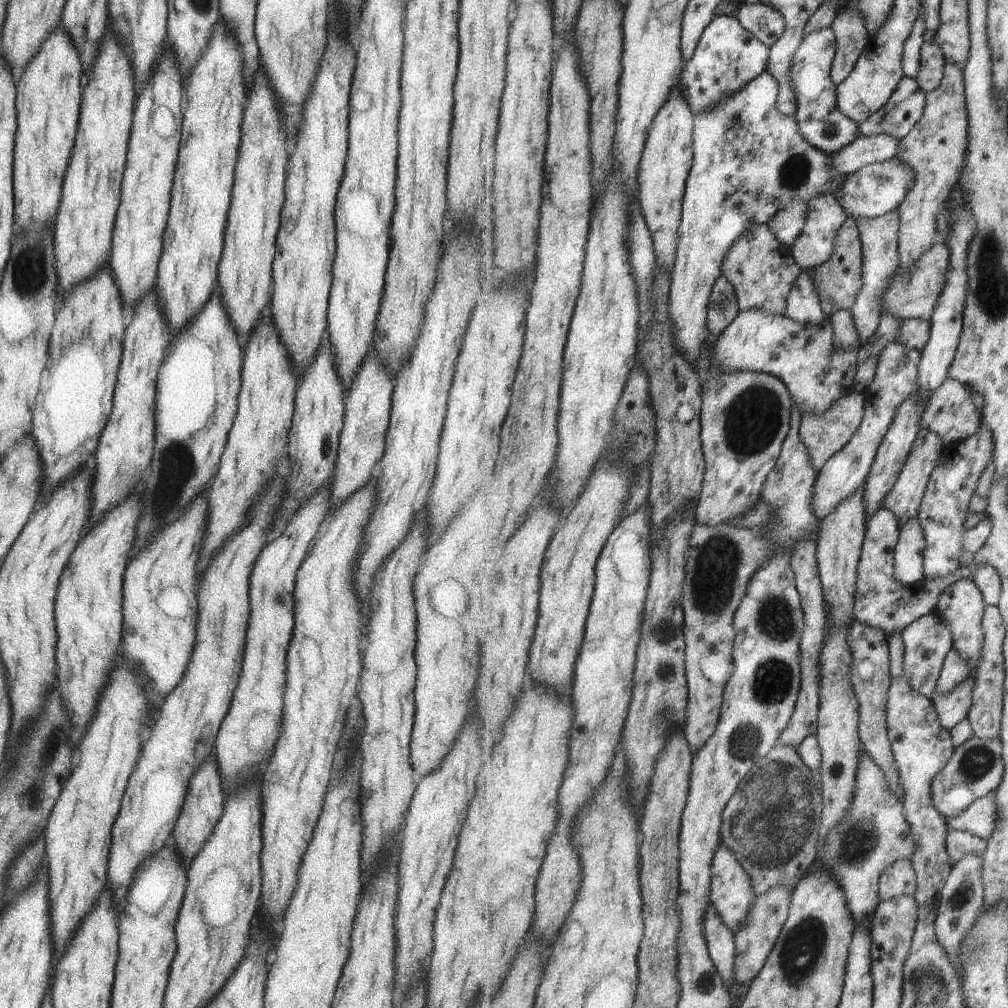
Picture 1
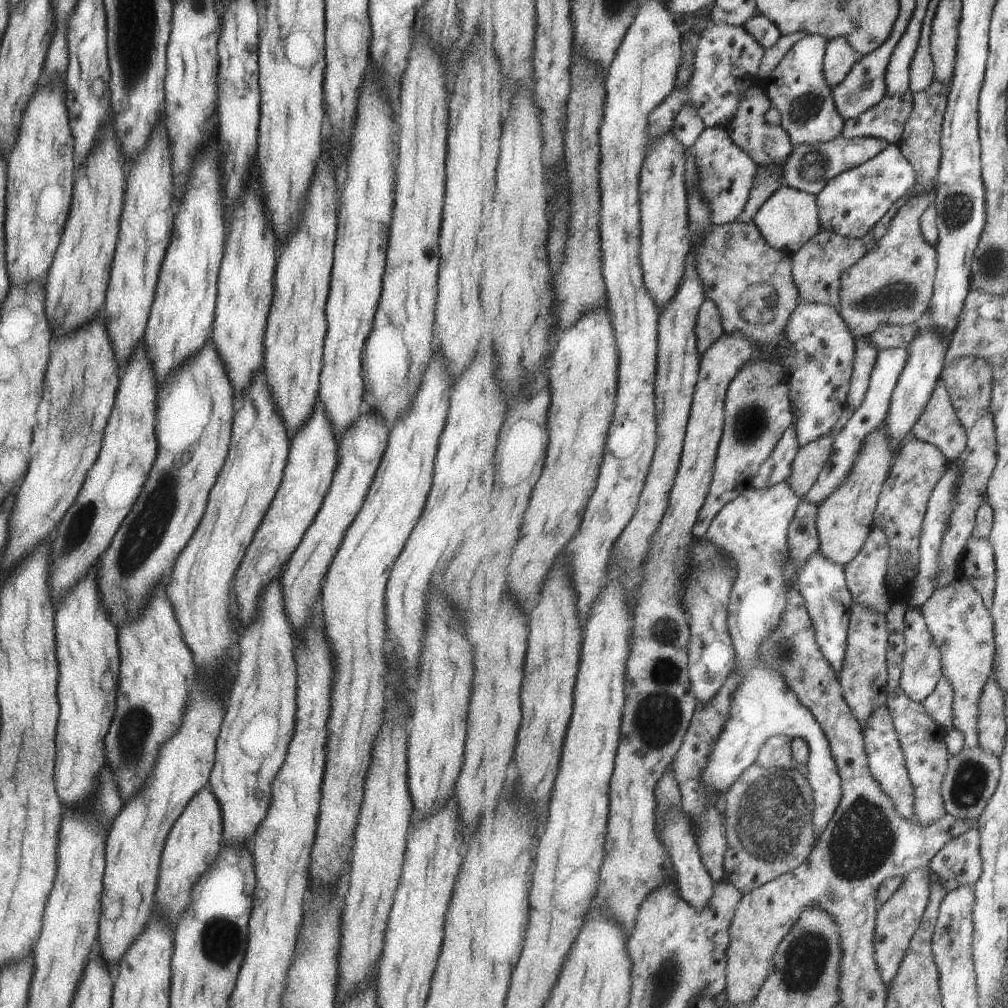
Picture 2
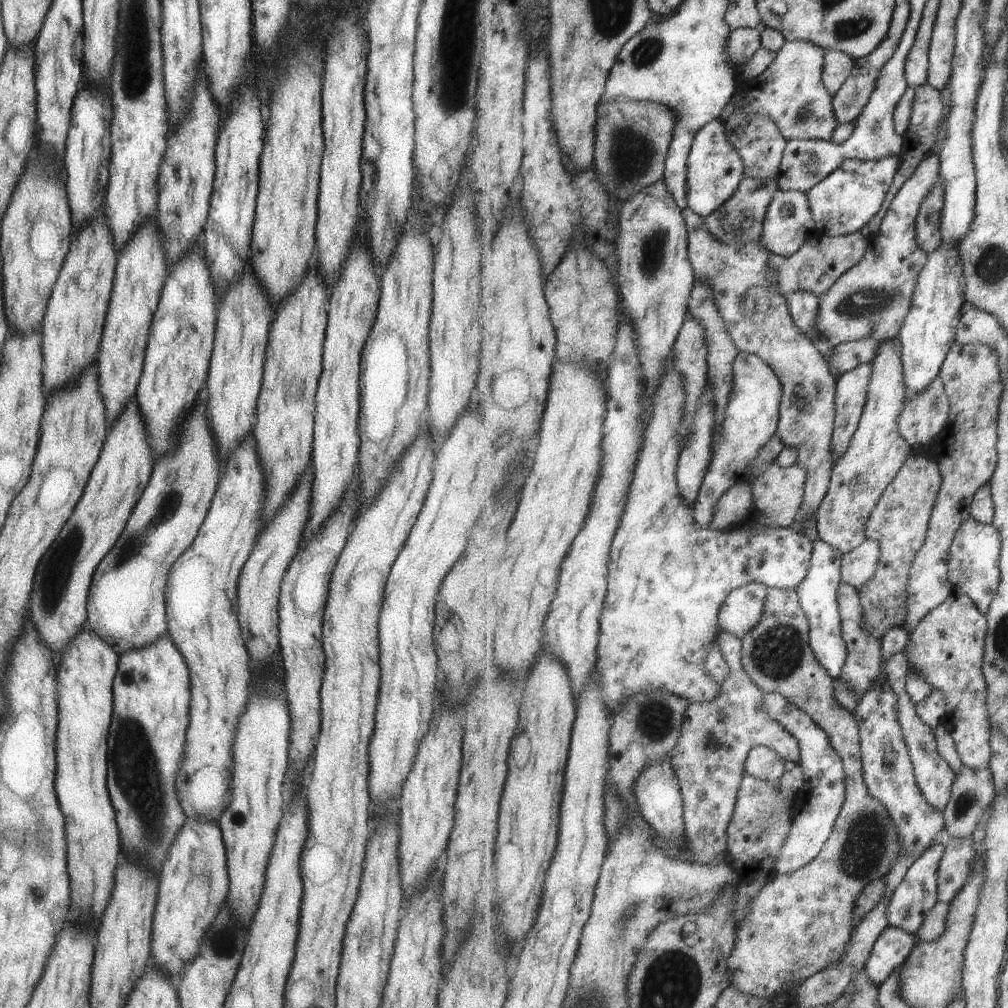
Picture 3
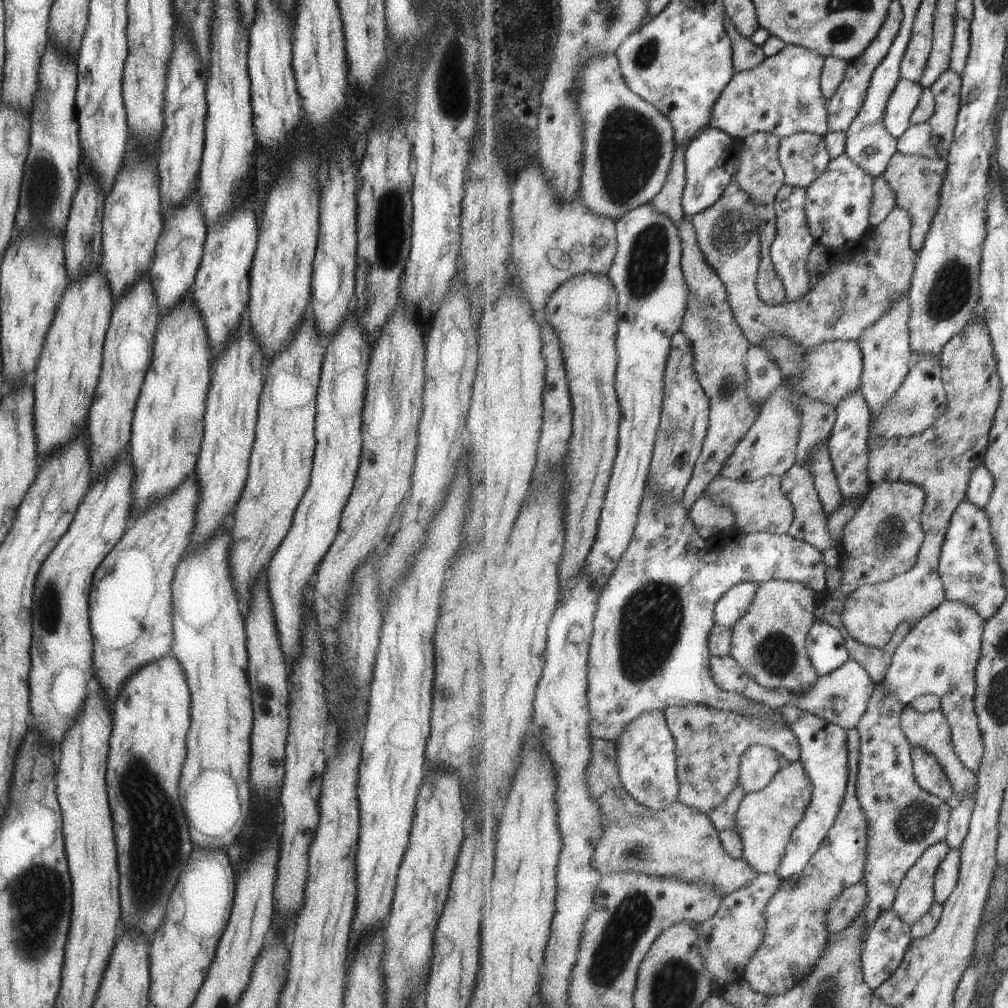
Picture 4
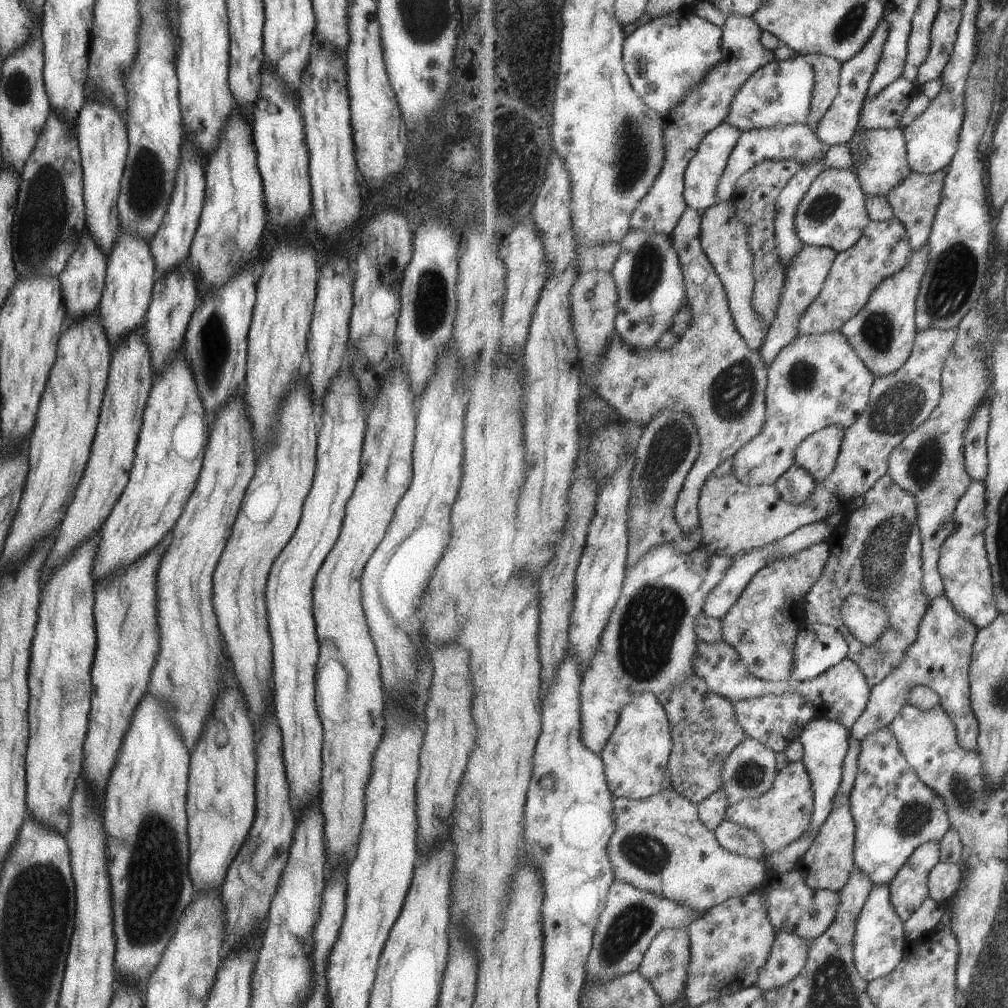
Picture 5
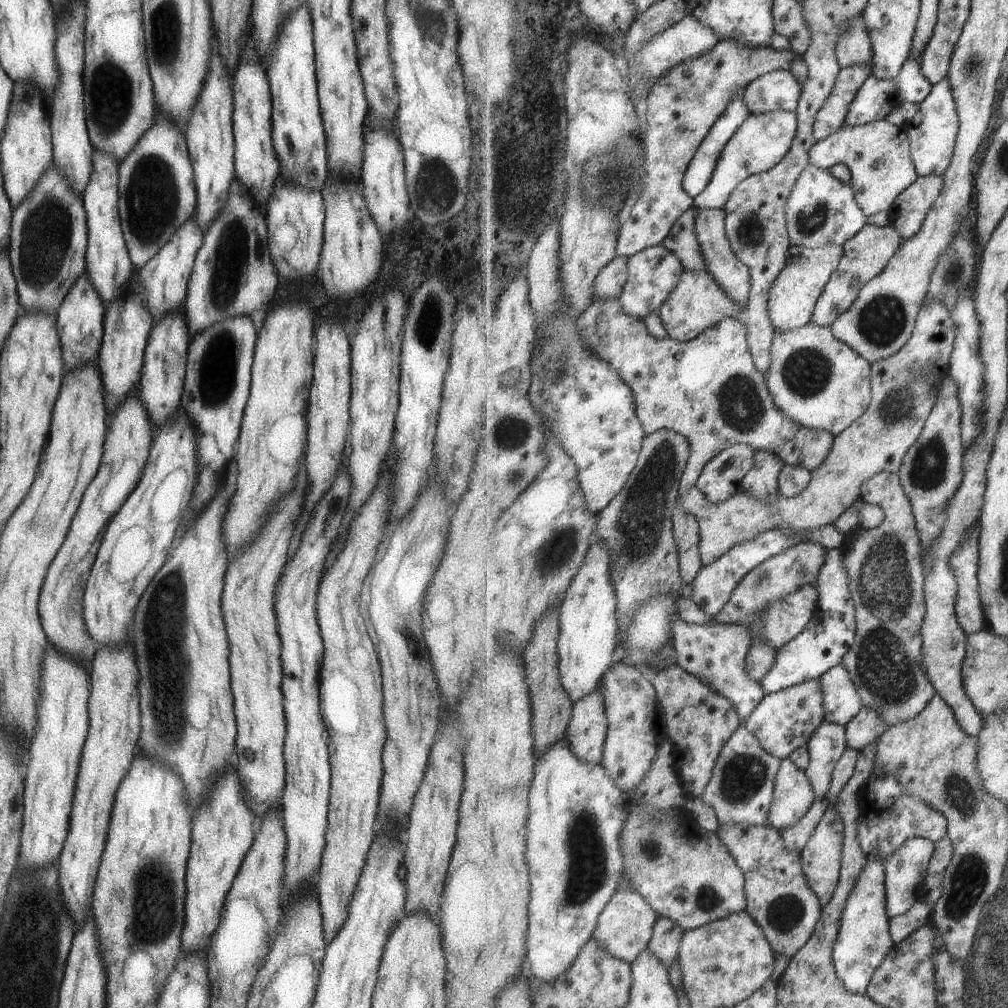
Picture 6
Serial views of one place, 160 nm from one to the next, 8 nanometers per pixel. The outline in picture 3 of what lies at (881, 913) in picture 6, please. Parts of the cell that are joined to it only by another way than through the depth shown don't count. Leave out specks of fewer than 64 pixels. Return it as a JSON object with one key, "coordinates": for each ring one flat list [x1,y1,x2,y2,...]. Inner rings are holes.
{"coordinates":[[888,925,871,951,864,971,879,987,906,963,916,938,905,929]]}

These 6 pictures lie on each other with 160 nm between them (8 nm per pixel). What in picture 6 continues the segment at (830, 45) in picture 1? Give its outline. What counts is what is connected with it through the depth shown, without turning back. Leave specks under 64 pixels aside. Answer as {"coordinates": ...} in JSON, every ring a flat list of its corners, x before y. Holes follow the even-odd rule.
{"coordinates":[[791,70,774,71,751,82,743,94,743,102,750,114,769,112,797,112,803,86]]}

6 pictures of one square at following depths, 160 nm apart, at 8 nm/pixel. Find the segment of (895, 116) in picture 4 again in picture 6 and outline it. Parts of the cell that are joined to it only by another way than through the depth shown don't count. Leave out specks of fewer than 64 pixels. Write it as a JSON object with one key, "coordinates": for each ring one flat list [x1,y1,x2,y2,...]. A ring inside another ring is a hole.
{"coordinates":[[871,75,851,104,843,129,885,120,901,104,895,79,885,80]]}

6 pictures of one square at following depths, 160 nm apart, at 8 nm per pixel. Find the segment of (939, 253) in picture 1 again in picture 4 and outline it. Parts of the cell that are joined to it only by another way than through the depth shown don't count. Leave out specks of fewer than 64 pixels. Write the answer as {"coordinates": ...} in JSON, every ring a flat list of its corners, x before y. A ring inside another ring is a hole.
{"coordinates":[[737,180,726,188,717,204,691,219,701,250,724,281,737,322,753,347,761,347,773,337,787,337,805,349,829,341,858,341,863,331,897,299,907,296,912,287,918,252,912,247,912,220,903,206,896,205,879,226,869,227,857,244,849,244,845,262,835,263,804,299,784,305,767,304,759,296,761,219,752,198]]}

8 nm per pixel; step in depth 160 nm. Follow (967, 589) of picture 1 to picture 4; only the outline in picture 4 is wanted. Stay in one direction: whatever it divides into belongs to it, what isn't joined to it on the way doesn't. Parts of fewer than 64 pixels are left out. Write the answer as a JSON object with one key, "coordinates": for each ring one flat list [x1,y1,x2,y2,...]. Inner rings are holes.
{"coordinates":[[946,600,938,609,924,616,911,628,896,650,892,666,882,682,886,692,905,706,921,694,935,694,941,699,944,715,953,727,953,740,964,763,978,773,986,748,976,711,976,668,982,653,986,620,974,609]]}

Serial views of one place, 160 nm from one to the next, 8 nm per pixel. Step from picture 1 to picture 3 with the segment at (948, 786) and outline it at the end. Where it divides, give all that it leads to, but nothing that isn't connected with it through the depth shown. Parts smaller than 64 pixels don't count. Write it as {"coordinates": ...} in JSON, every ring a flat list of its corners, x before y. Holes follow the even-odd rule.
{"coordinates":[[965,766,960,773,956,775,956,782,952,788,952,799,945,807,944,817,947,839,968,839,976,831,980,823,981,815,997,799,996,784,994,783,994,774,992,769,977,770]]}

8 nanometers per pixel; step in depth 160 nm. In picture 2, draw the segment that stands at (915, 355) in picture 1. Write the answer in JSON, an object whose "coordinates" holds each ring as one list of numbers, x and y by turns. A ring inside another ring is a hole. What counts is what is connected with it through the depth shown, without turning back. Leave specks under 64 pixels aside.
{"coordinates":[[899,347,880,351,864,403,852,414,850,421,836,434,829,460,823,467,820,478,805,498,809,499,809,502,814,502,818,508,822,502,829,498,829,495,833,494,833,491,836,491,837,487,844,483,853,463,856,463,857,455,864,447,866,436,877,430,881,425,885,425,889,409,892,406,895,387,898,385,901,373,905,370,908,360,909,353,906,348]]}

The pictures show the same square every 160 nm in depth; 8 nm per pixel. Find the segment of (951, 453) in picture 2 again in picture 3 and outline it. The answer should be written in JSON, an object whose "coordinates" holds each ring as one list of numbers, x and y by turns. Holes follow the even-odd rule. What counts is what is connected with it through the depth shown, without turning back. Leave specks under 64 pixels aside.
{"coordinates":[[939,376,916,397,906,399,898,420,900,433,914,448,928,450,938,443,950,413,951,403]]}

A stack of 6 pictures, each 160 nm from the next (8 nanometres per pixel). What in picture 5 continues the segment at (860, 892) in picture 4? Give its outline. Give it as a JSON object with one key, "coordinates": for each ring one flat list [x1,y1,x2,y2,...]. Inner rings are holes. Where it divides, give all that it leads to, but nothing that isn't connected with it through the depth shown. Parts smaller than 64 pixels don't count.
{"coordinates":[[767,867,767,878,758,886,765,899,769,920,777,931,787,931,812,941,825,934,825,931,834,923,836,908,840,896,827,889,812,889,804,880,797,868,789,872,778,873]]}

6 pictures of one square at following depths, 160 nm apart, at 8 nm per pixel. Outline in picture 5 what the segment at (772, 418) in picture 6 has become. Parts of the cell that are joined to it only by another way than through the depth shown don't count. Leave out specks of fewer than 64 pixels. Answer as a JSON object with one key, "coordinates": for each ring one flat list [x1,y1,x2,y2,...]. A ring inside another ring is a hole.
{"coordinates":[[688,206,687,210,685,210,683,213,683,216,678,220,675,230,671,234,674,247,680,256,680,261,684,271,685,284,688,290,688,304,694,316,692,325,688,328,688,331,677,341,677,344,675,344,675,346,670,348,668,351,662,351,661,349,657,348,653,352,645,351,641,354,639,354,629,343,624,341,624,338,620,335,619,331,615,331,610,338,610,343,606,346,604,360,601,359,596,365,591,365,584,371,582,366,582,371,580,374,580,378,583,381,583,387,586,390,587,387,590,387,590,389,592,389,599,397,605,399,609,405,612,405,615,409,617,409,620,412,623,420,630,421,642,429,647,428,653,422,653,419,661,412,679,411,682,413,689,413,689,416,692,416,693,422,697,428,697,432,700,433,701,437,700,455,696,460,692,471,689,472,688,479,685,481,684,487,678,496,675,511,677,522,680,524,682,531,689,536,691,536,700,526,700,508,698,506,700,503,700,494,702,488,705,486,705,483,707,483,708,479,713,476,717,468,721,466,721,463,724,463,727,459,733,459,737,452,739,452,744,446,747,446,747,444,749,444,753,439,756,439,764,431,764,426,768,418,766,404,768,368,766,367,766,364,760,355,760,351,749,348,748,342,740,333,740,329,737,328,736,320,733,318,732,308,730,307,728,301,728,292,725,290,725,285,721,282,720,276,716,273,716,268,713,266,712,261,709,260,707,253,702,247,702,242,700,239,702,233,702,215,703,214,701,211],[837,425,822,428,797,447,796,463,812,473,818,483,835,470,845,431]]}

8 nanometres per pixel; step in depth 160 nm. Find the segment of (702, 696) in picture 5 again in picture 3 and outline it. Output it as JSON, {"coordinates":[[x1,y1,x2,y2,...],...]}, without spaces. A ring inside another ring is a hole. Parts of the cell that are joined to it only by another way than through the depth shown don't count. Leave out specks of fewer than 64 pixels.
{"coordinates":[[721,630,718,636,718,647,732,670,732,674,722,684,721,694,713,702,693,703,684,714,680,739,673,749,671,760,678,776,684,796,684,817,686,836,691,840,693,862,702,865,725,861,728,852,728,828,734,815,738,792,740,791,748,754,755,747,765,745,776,750,786,761,799,764,801,760,800,741,796,739,779,721,769,716,764,707,764,692,749,678,742,661,742,640,728,630]]}

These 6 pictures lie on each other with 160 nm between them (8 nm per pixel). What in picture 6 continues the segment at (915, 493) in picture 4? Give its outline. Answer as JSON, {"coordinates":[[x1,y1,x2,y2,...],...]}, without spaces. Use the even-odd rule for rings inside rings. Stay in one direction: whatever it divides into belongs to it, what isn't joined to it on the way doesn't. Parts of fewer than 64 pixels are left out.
{"coordinates":[[881,472,869,482,861,486,862,500,879,506,884,519,875,528,862,528,853,534,855,540,845,542,840,548,845,554,845,568,849,574,849,590,856,608,856,641,852,651,844,657,843,666,849,670,859,694,862,705,877,710,886,728,889,729,899,722,911,720,928,708,938,694,928,678,923,664,924,638,922,625,927,615,927,598,925,598,925,566,923,559,922,540,917,529,916,514,912,501,904,492,900,476,891,472]]}

